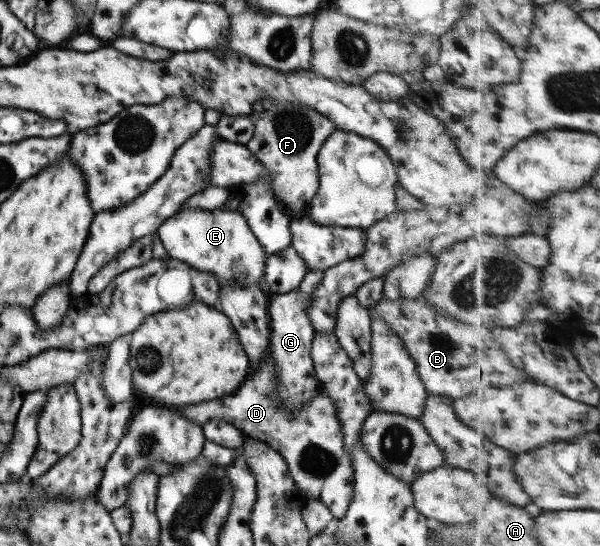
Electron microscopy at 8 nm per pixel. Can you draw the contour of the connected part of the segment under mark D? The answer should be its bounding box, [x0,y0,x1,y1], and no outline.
[180,354,355,519]

